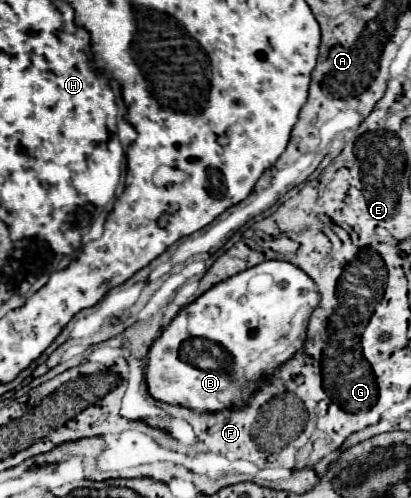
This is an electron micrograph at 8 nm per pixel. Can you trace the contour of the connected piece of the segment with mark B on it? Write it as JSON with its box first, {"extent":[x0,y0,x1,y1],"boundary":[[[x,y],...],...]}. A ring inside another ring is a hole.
{"extent":[147,259,319,413],"boundary":[[[269,259],[239,275],[215,283],[187,307],[183,307],[161,335],[149,347],[147,359],[147,391],[155,401],[181,405],[201,413],[219,413],[223,409],[245,409],[249,399],[265,381],[265,375],[275,375],[279,365],[287,363],[301,351],[307,339],[307,323],[313,309],[319,305],[319,291],[313,279],[289,261]]]}

